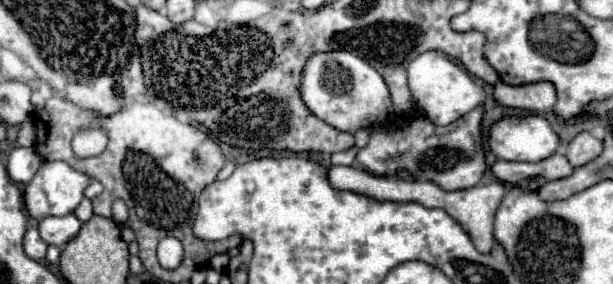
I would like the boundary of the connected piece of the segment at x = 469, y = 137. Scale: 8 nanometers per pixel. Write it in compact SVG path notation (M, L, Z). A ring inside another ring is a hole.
M477 107L449 129L433 125L427 117L417 117L389 129L377 129L373 131L367 147L359 151L357 161L369 173L379 177L397 177L399 171L407 171L411 179L439 183L445 191L475 187L487 167L481 145L481 117L483 109Z

